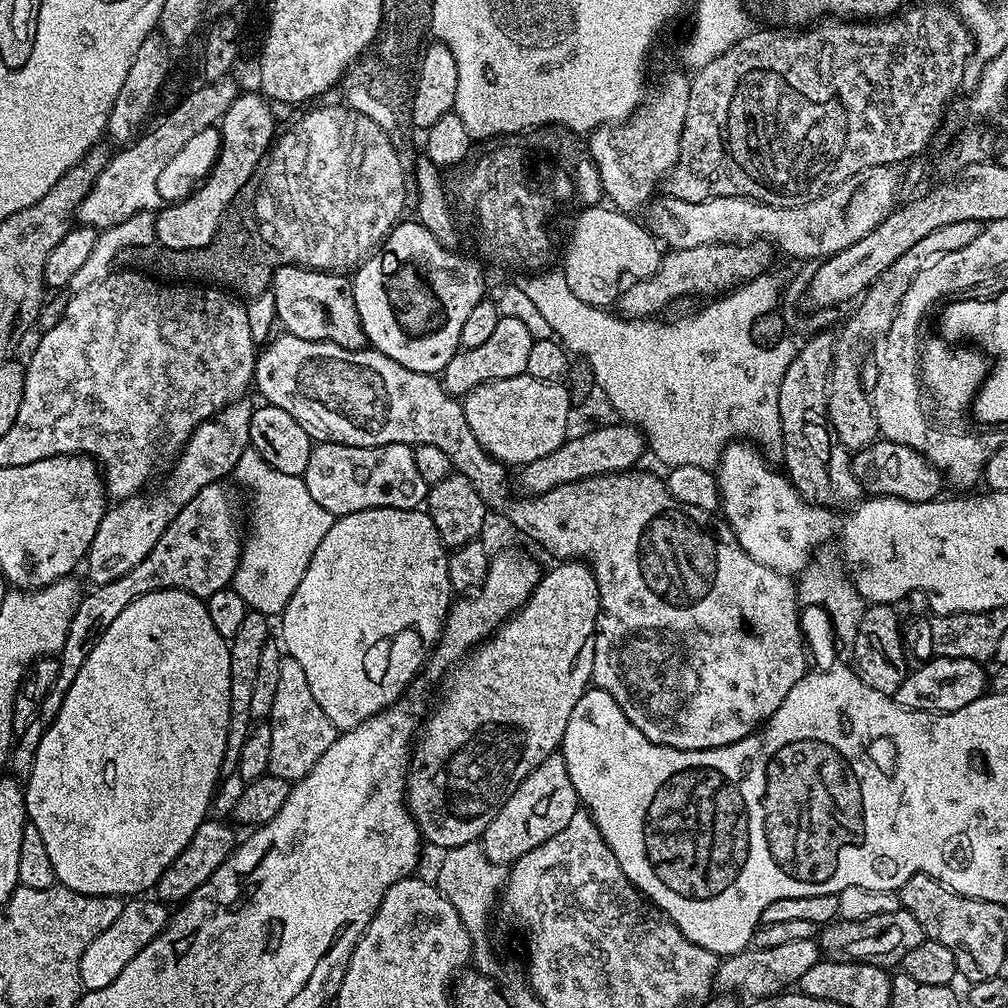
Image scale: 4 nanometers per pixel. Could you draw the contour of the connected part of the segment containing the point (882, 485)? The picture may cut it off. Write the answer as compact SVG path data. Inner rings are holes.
M877 438L865 448L855 449L851 458L854 478L858 478L861 489L869 497L893 496L910 502L926 502L937 499L946 488L944 477L923 454L893 440Z

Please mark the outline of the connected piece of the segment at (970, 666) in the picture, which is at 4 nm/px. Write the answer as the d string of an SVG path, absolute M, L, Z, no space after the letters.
M933 655L931 659L921 668L913 667L909 671L902 686L898 686L898 690L894 693L897 704L915 712L953 712L962 710L962 706L985 695L990 680L986 675L985 665L981 661L938 655Z

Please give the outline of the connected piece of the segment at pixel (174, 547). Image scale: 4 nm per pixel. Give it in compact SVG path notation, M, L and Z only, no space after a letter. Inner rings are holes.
M218 483L198 490L198 494L194 494L194 498L190 498L190 502L178 510L170 526L162 530L162 538L154 542L154 550L150 550L150 554L146 554L138 566L122 574L122 578L95 585L91 589L93 592L85 591L81 595L66 634L66 642L58 653L58 678L54 678L54 686L50 686L49 701L58 702L64 697L74 678L78 678L78 670L86 662L98 638L107 630L110 622L114 622L114 618L118 618L118 614L130 606L130 602L151 592L161 592L163 588L177 588L207 598L231 585L240 561L242 531L236 521L236 508L224 487L223 483Z

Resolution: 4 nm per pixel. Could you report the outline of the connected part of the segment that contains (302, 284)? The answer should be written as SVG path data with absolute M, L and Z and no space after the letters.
M284 262L272 276L271 296L276 303L276 316L284 323L283 331L289 336L325 340L343 348L363 348L368 344L358 306L352 297L352 281L347 275Z

